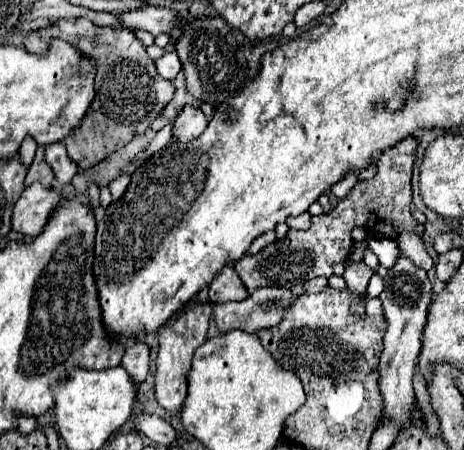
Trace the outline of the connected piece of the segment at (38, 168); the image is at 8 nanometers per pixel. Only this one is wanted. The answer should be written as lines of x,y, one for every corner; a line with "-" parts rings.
40,146
40,148
36,150
36,158
34,158
34,162
32,162
30,168
28,168
26,186
32,184
32,182
40,182
44,188
50,188
50,186
52,186
52,180
54,180
52,168
46,164
46,160
44,160
44,148

